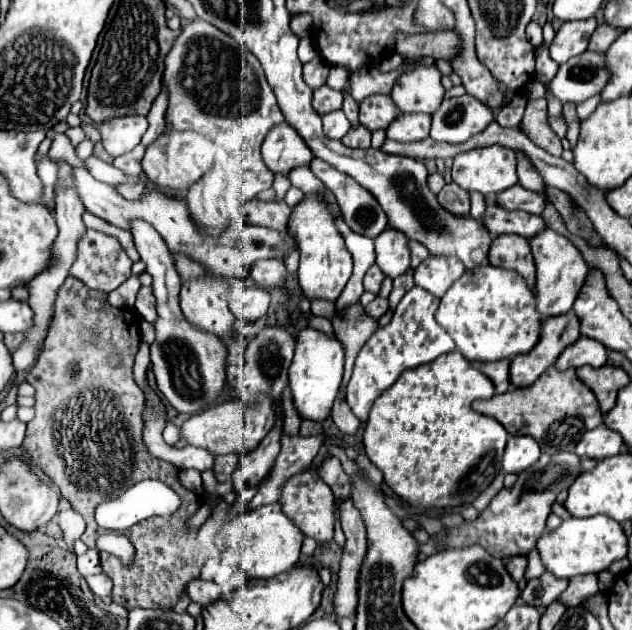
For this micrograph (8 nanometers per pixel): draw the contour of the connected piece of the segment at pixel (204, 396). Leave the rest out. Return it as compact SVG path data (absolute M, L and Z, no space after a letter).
M132 220L130 226L136 248L142 256L142 262L146 264L146 272L154 278L152 286L154 296L158 300L158 320L154 322L156 338L150 344L150 362L158 390L166 398L166 402L174 406L178 412L186 414L202 412L208 406L212 406L214 400L222 394L226 380L226 346L218 338L210 334L200 334L198 330L188 326L186 318L182 316L178 298L180 278L174 268L170 250L166 242L160 238L160 234L156 234L156 230L148 226L144 220Z

